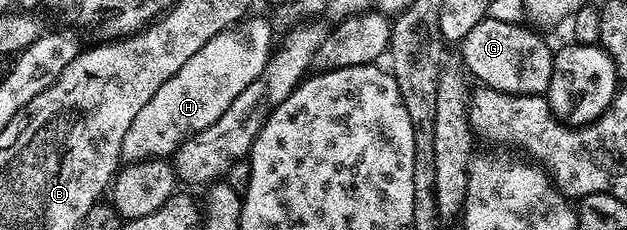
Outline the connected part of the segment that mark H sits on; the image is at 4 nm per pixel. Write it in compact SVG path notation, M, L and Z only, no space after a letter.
M251 20L243 25L244 36L229 30L210 38L198 54L182 65L178 74L158 86L158 94L138 110L134 122L130 122L130 130L126 130L126 138L122 138L121 161L131 165L171 157L184 140L218 121L234 98L262 74L274 52L272 28L264 20Z

